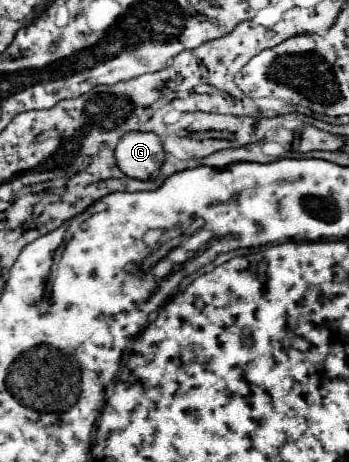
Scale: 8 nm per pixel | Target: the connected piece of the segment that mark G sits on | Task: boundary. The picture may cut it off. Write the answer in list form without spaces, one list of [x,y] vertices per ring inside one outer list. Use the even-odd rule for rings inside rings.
[[[127,132],[115,148],[117,166],[129,178],[147,180],[159,172],[165,152],[157,134],[153,132]]]

